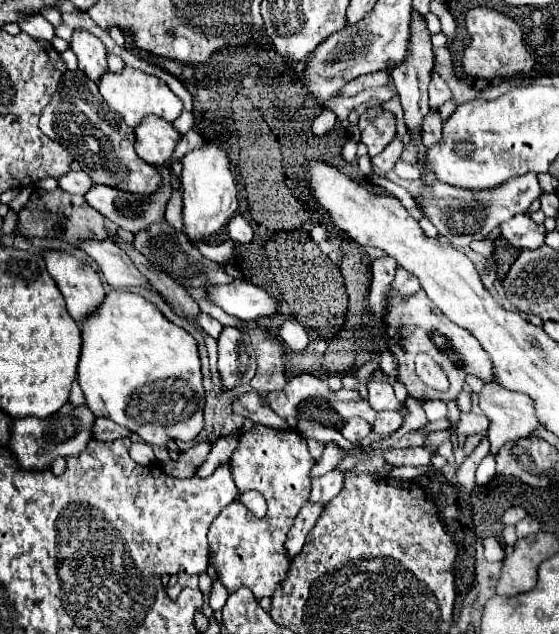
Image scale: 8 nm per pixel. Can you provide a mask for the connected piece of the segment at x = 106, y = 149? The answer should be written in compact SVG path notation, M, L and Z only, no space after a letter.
M76 70L62 76L48 108L42 110L40 130L52 140L60 142L96 184L142 196L152 196L156 190L160 190L160 170L136 156L134 130L124 124L118 112L104 104L98 86L84 72Z

